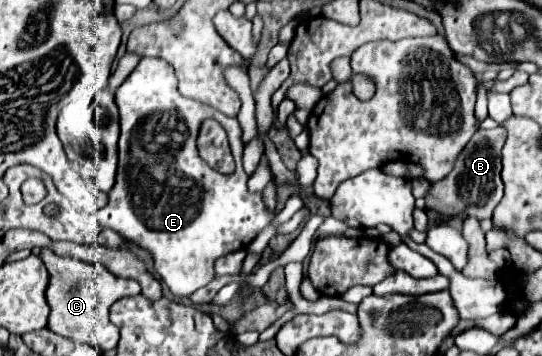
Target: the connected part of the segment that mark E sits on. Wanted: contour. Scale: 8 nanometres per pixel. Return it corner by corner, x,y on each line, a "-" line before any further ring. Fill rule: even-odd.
141,58
137,68
127,76
127,80
115,92
115,102
119,108
119,122
121,122
119,168
117,168
117,182
109,194
109,204
97,214
99,224
121,234
131,246
147,250
153,258
155,274
167,284
167,288
175,296
189,296
195,290
207,286
215,278
213,272
215,258
227,252
247,248
263,232
263,228
267,228
273,222
273,218
277,218
285,202
293,196
293,188
289,184
275,184
277,206
273,212
265,206
261,192
249,192
247,174
241,164
243,140
241,140
239,120
225,116
223,112
215,110
209,104
183,98
177,92
173,66
161,58
-
207,118
217,120
229,134
231,152
237,164
237,170
233,174
221,174
199,158
197,134
199,134
199,126

